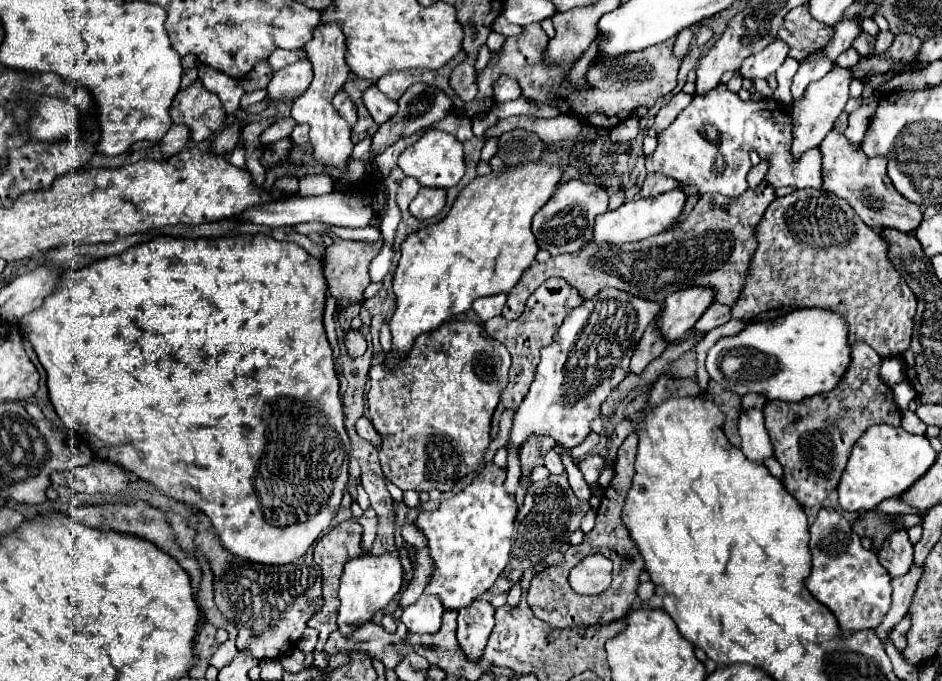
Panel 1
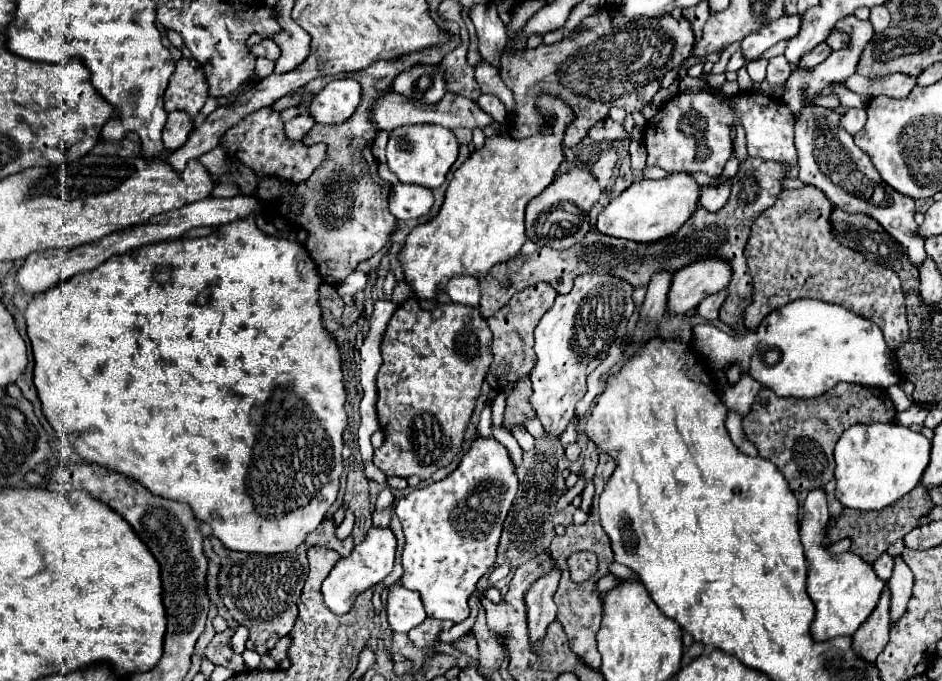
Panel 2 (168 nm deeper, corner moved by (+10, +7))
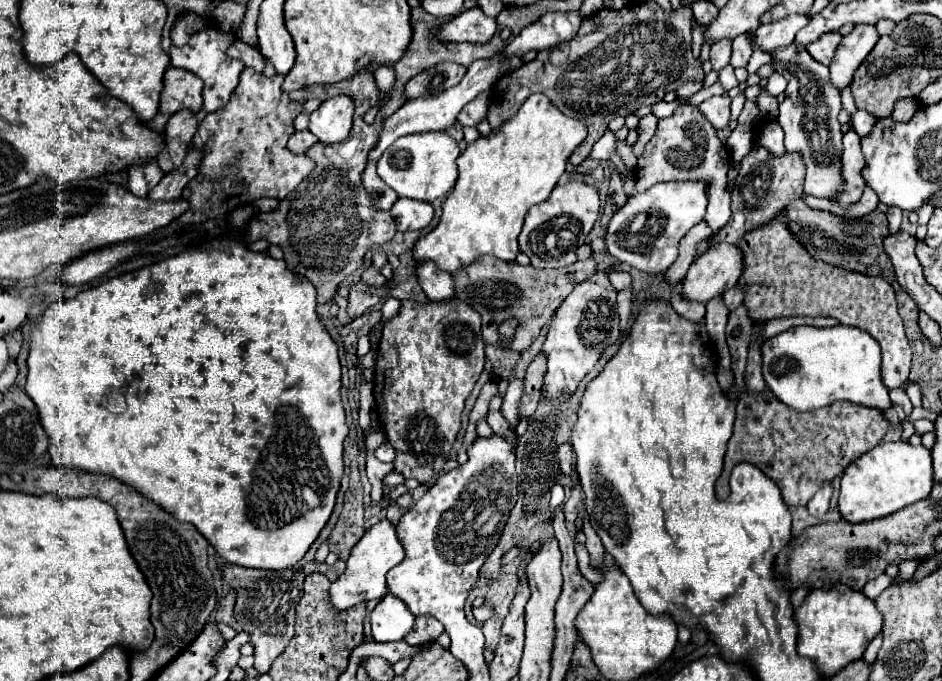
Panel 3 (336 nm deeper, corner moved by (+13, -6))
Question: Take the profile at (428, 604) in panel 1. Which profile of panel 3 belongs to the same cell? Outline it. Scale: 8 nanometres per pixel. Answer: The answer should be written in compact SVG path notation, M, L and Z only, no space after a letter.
M384 595L370 613L370 627L376 641L400 641L414 627L414 615L394 595Z

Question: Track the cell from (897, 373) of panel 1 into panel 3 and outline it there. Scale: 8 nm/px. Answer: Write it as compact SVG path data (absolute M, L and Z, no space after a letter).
M800 325L774 335L762 347L764 381L776 397L796 411L812 411L836 401L850 401L886 411L892 403L880 379L880 345L868 333L848 327Z

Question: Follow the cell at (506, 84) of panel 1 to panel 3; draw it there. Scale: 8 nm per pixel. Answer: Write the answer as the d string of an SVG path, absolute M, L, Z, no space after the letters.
M480 7L462 11L454 19L446 21L440 31L436 31L436 39L446 43L446 35L452 35L452 41L470 41L470 43L486 43L496 31L496 19L484 15Z

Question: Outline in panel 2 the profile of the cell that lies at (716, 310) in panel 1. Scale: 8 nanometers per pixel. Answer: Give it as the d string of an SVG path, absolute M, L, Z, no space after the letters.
M725 290L707 296L707 298L695 308L695 314L701 316L701 318L705 318L705 320L717 320L717 318L719 318L719 306L723 304L723 298L725 298Z

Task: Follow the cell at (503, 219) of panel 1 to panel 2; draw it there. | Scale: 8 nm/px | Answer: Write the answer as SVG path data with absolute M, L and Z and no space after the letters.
M539 98L539 108L555 118L547 126L549 130L525 140L507 136L487 138L485 146L475 150L453 174L439 214L409 232L397 260L403 268L403 280L413 290L413 300L435 298L437 288L455 276L487 276L495 264L519 254L527 240L523 224L525 206L553 182L555 170L563 162L563 126L571 122L571 110L557 98Z

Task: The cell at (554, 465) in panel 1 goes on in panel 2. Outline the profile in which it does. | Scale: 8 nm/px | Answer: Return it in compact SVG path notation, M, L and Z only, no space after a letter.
M521 426L521 428L513 428L513 436L517 438L519 446L521 446L525 452L529 452L529 450L535 448L535 438L533 438L523 426Z

